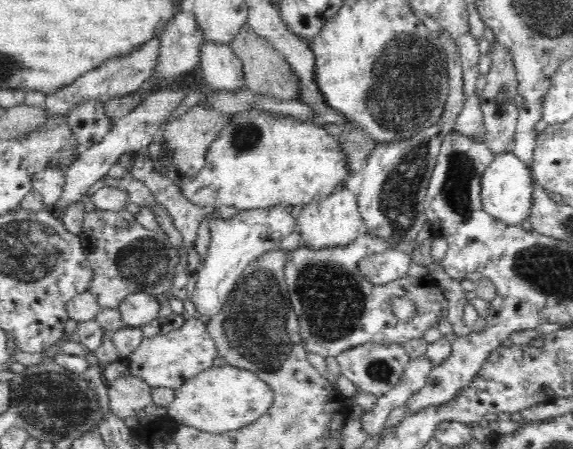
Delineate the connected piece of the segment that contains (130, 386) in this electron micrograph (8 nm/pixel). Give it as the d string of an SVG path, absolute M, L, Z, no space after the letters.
M129 371L110 382L107 389L109 408L122 419L143 414L145 406L153 402L153 387Z

